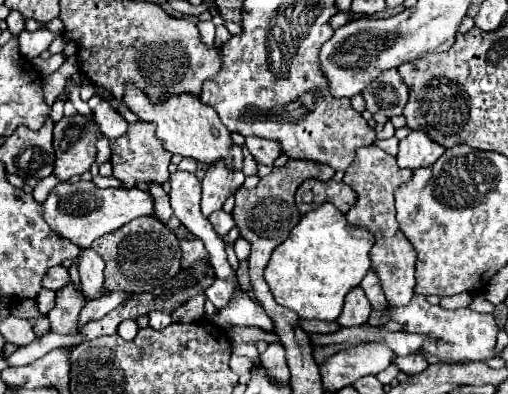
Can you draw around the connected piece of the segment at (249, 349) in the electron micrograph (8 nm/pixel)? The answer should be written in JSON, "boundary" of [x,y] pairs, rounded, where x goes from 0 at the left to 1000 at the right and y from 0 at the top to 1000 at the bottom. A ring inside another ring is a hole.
{"boundary":[[[498,871],[474,873],[459,881],[457,891],[459,898],[484,904],[492,909],[498,924],[494,947],[500,944],[500,939],[504,939],[508,929],[510,896],[502,873]]]}

